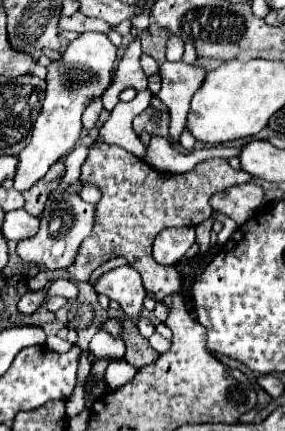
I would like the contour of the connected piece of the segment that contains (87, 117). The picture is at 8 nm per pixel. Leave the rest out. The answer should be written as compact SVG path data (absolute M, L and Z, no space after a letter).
M92 99L92 103L84 109L84 115L82 115L84 127L94 127L96 121L98 121L100 111L102 111L102 99Z

